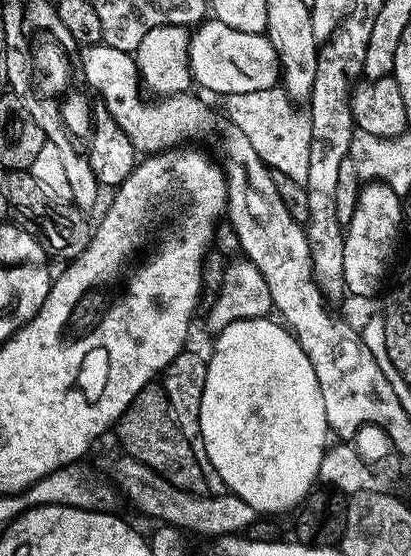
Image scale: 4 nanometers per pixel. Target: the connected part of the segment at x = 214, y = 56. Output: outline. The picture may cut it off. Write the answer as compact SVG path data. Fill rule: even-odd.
M216 17L196 26L189 40L189 70L198 83L228 97L239 93L258 92L276 86L281 79L280 56L266 34L243 33L232 29Z

